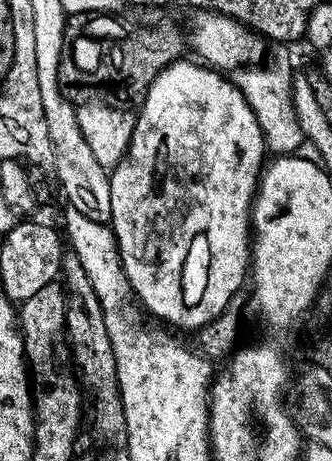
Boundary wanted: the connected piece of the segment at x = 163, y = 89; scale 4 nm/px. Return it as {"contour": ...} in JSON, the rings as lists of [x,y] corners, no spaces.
{"contour":[[[186,59],[173,60],[167,68],[160,70],[160,74],[156,74],[152,86],[140,101],[140,107],[136,112],[135,130],[131,135],[125,156],[109,173],[112,190],[112,214],[109,225],[114,229],[114,237],[118,243],[118,257],[136,300],[138,296],[139,302],[144,304],[152,315],[159,316],[164,323],[171,324],[174,328],[199,330],[221,315],[230,302],[238,296],[236,295],[238,287],[242,283],[244,285],[247,283],[252,259],[252,205],[254,194],[258,191],[259,179],[268,160],[268,149],[260,122],[257,120],[257,113],[245,100],[244,94],[234,81],[205,63],[193,64]]]}

